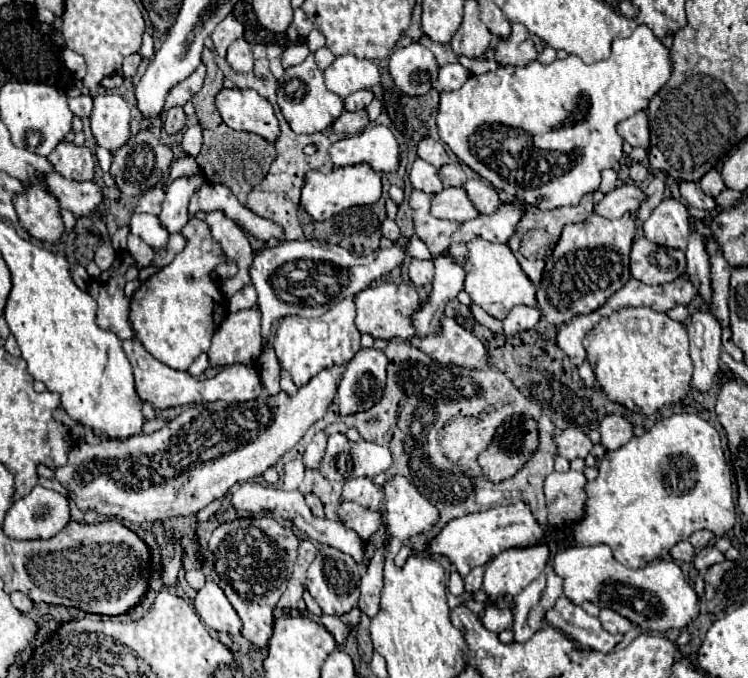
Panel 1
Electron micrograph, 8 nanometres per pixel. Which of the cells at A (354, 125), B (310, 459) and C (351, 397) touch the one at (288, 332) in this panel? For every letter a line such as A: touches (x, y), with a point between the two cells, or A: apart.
A: apart
B: apart
C: touches (352, 358)

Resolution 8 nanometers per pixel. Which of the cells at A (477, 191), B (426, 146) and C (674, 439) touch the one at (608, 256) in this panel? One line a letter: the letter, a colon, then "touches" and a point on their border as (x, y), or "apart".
A: apart
B: apart
C: apart

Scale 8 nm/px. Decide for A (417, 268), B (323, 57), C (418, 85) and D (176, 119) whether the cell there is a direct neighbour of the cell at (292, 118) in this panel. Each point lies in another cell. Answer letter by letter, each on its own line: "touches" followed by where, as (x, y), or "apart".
A: apart
B: touches (316, 64)
C: apart
D: apart

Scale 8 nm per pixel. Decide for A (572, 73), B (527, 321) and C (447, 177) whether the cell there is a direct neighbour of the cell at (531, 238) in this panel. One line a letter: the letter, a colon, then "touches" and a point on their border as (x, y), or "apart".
A: touches (535, 206)
B: apart
C: apart

